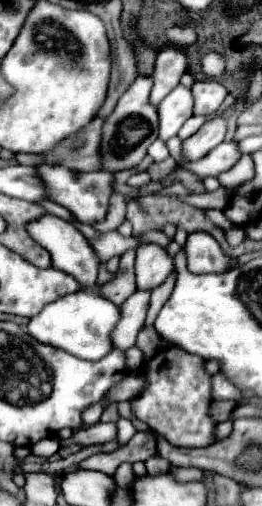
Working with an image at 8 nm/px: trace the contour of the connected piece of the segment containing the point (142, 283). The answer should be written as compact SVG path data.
M156 243L142 245L136 251L136 289L150 291L164 283L172 273L174 259Z

